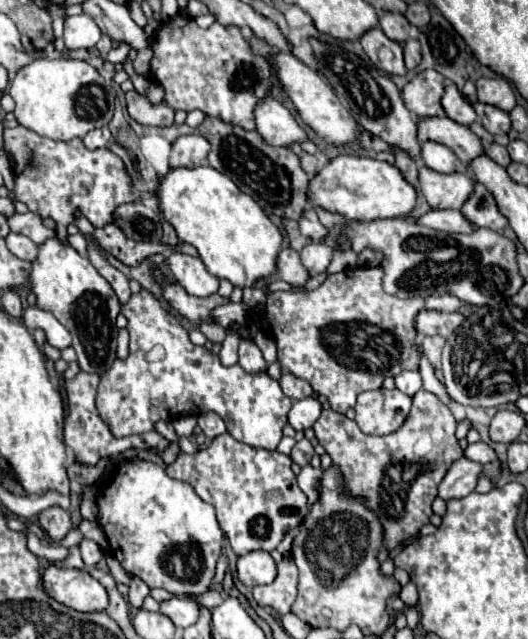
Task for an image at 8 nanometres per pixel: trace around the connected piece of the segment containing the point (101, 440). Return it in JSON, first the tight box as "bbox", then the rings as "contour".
{"bbox":[63,372,169,466],"contour":[[[79,372],[75,378],[65,382],[65,390],[67,390],[67,406],[69,406],[69,414],[65,418],[65,434],[63,434],[63,442],[67,448],[73,450],[75,462],[79,464],[87,464],[87,466],[95,466],[101,458],[107,456],[117,456],[119,452],[125,452],[129,448],[137,448],[137,450],[157,450],[163,452],[169,446],[169,440],[163,438],[159,432],[151,430],[145,434],[133,434],[127,438],[117,438],[111,434],[109,424],[99,416],[97,408],[95,408],[95,394],[97,394],[97,384],[99,384],[99,376],[97,374],[89,374],[89,372]]]}

